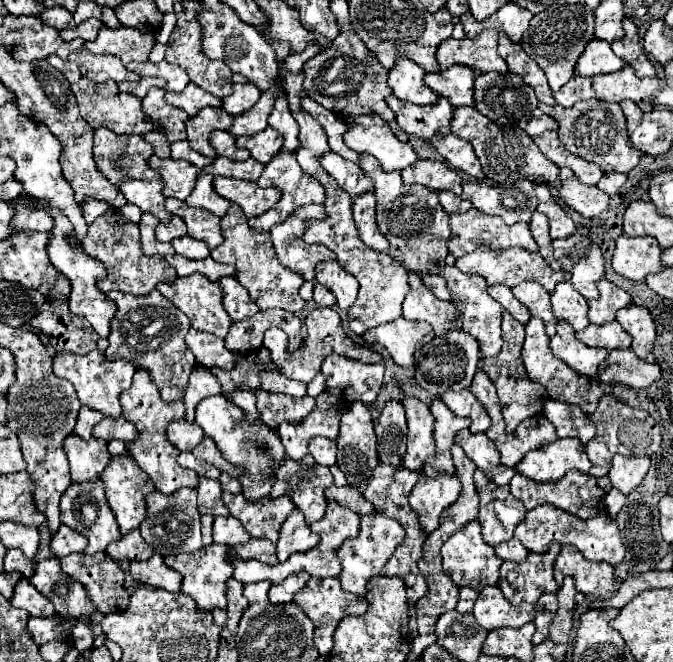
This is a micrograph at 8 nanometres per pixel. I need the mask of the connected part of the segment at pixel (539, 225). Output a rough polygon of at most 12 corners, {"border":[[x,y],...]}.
{"border":[[536,211],[530,221],[532,237],[540,255],[558,271],[560,263],[552,255],[548,217]]}

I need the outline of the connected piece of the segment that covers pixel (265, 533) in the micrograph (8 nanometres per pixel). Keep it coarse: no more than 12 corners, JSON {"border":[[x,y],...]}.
{"border":[[222,493],[230,513],[250,537],[278,541],[296,507],[290,497],[248,501]]}

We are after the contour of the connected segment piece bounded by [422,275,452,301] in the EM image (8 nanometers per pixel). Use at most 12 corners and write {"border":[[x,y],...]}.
{"border":[[440,275],[422,277],[426,285],[438,299],[450,301],[444,277]]}

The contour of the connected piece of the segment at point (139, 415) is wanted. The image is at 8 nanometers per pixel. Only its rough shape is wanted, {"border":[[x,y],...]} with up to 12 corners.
{"border":[[148,369],[120,393],[122,415],[138,429],[128,455],[156,489],[198,487],[198,473],[176,463],[166,425],[184,415],[168,405]]}

